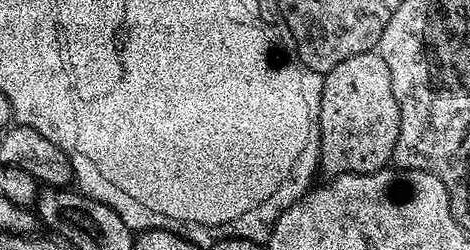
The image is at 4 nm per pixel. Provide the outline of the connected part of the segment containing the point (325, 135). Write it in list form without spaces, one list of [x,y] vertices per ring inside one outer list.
[[[377,50],[352,54],[352,58],[344,58],[340,66],[325,73],[320,98],[320,168],[327,172],[327,177],[346,176],[349,172],[363,176],[366,172],[383,171],[394,159],[399,134],[400,106],[396,94],[392,94],[392,74],[388,74],[388,65]]]

